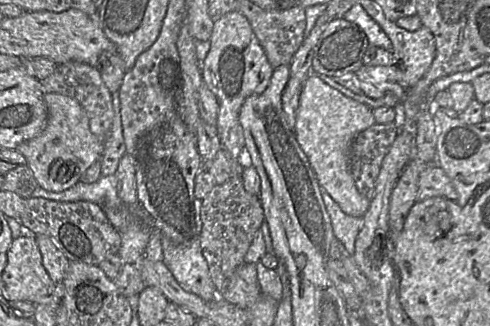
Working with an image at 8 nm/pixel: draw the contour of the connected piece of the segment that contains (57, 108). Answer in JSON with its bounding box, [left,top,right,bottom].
[16,93,104,192]

